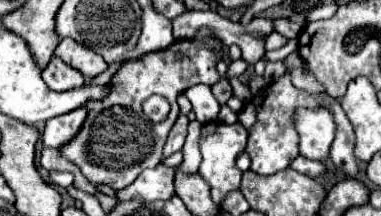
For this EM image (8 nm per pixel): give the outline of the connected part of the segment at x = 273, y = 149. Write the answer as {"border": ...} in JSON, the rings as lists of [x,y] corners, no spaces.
{"border":[[[286,71],[280,79],[270,83],[264,91],[264,97],[258,101],[258,115],[256,115],[256,125],[250,129],[248,145],[246,151],[252,159],[250,169],[260,175],[272,175],[282,169],[286,169],[294,157],[298,157],[298,133],[294,127],[294,113],[296,109],[306,107],[306,109],[318,109],[320,103],[306,93],[304,89],[292,87],[292,77],[290,71]]]}

